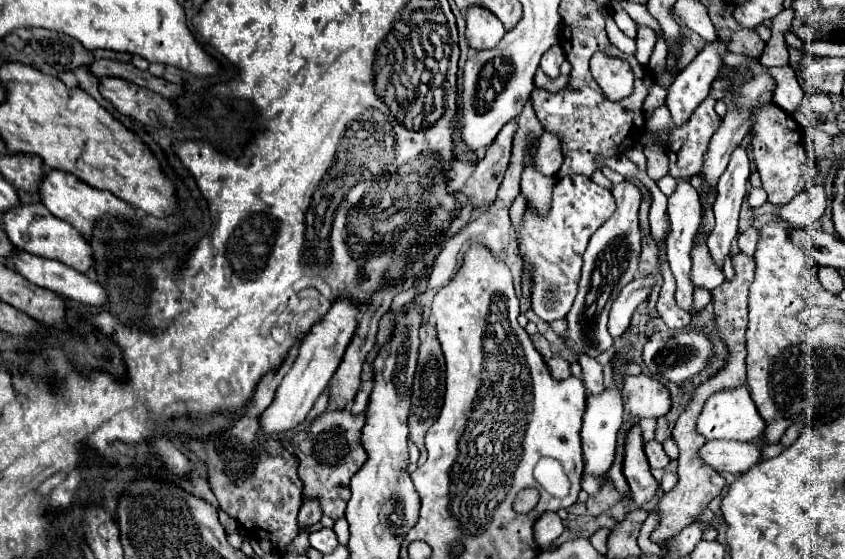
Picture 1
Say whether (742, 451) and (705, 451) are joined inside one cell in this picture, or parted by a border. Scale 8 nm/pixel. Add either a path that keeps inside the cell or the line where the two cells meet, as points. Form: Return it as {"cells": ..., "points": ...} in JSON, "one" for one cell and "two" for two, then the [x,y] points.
{"cells":"one","points":[[727,447]]}

